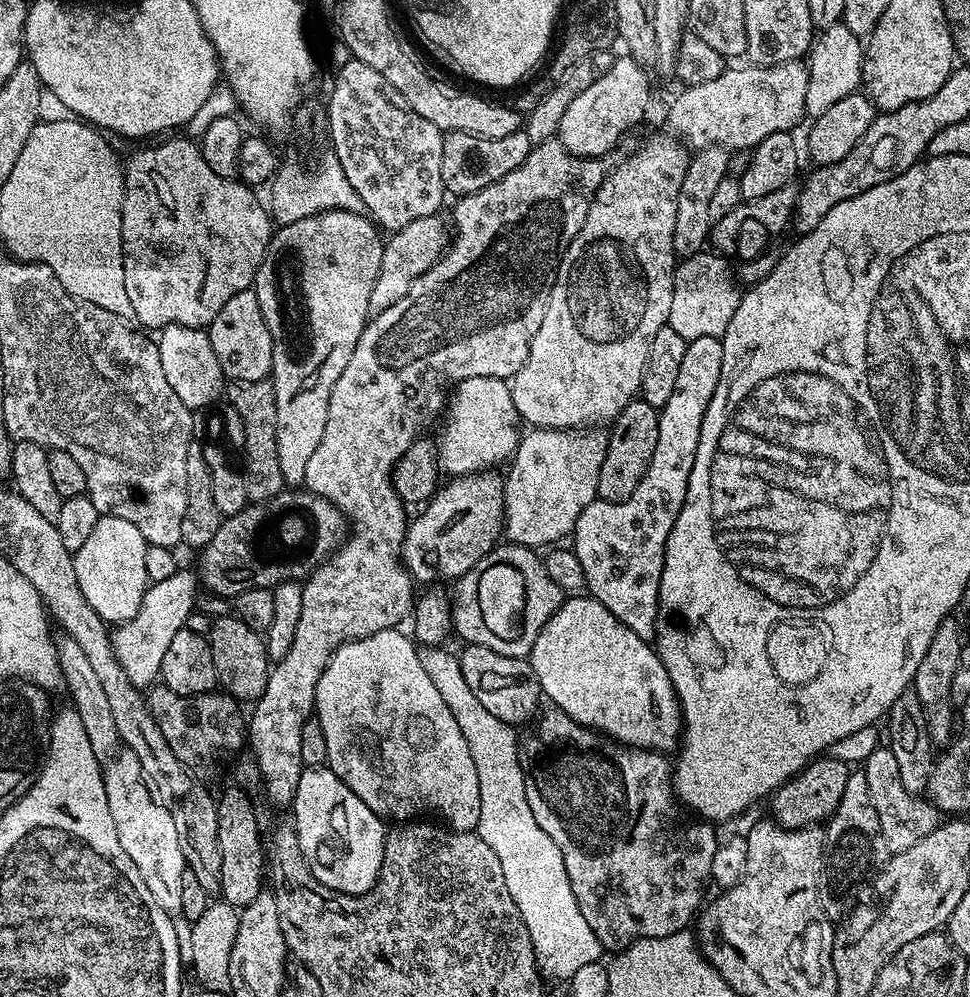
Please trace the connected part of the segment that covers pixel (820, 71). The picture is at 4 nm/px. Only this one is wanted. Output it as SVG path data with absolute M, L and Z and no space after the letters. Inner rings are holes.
M842 22L823 29L813 41L806 58L808 82L805 113L818 117L825 113L839 98L848 97L863 83L863 49L861 37L856 36Z

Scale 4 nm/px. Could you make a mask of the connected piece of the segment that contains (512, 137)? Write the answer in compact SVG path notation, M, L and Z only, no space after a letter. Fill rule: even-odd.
M445 132L442 142L442 182L445 193L459 198L471 192L482 190L510 174L510 170L518 170L522 162L526 162L532 153L533 144L523 132L506 134L506 138L482 138L465 132Z

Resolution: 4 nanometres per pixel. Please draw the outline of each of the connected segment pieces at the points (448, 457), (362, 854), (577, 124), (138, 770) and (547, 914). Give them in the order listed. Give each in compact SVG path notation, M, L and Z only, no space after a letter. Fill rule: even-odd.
M493 376L466 378L455 385L447 397L443 420L444 429L438 435L438 464L443 471L444 468L448 471L449 477L503 465L515 453L522 435L522 421L514 406L509 381Z
M321 766L304 769L298 778L298 790L292 799L290 811L296 815L296 820L294 819L296 837L308 863L308 871L314 874L314 878L318 878L318 882L351 896L361 896L363 892L368 892L374 887L380 877L384 857L385 821L376 816L374 810L370 810L370 806L366 806L366 802L358 798L358 794L354 794L350 786L341 782L331 768Z
M628 54L617 55L610 70L594 82L594 86L582 90L566 114L558 129L558 139L567 152L575 156L607 157L607 152L624 136L624 131L638 123L648 108L648 76L646 68Z
M121 747L116 756L107 761L103 773L106 802L110 802L110 818L114 818L114 830L118 830L122 850L126 850L126 854L130 854L130 862L138 866L138 874L142 874L146 890L154 894L154 902L158 902L160 909L169 914L179 914L182 910L182 870L186 865L178 846L174 820L150 794L142 762L138 762L138 754L134 754L134 750Z
M421 647L420 661L426 674L430 674L430 682L438 686L438 694L450 706L450 714L458 722L458 730L462 730L462 738L470 746L470 758L474 758L474 770L478 770L478 790L480 791L480 823L478 835L494 854L498 854L498 862L502 862L502 874L506 874L506 890L510 890L510 898L518 906L522 918L526 922L526 930L530 930L530 942L534 946L536 964L540 968L541 977L552 980L571 981L571 978L582 966L590 966L605 955L606 950L598 942L594 930L590 930L590 922L582 918L582 910L578 910L578 902L574 898L574 890L570 886L570 878L566 874L566 866L562 862L562 850L554 846L554 841L536 821L536 810L526 802L526 782L524 766L520 763L520 746L518 732L513 725L502 722L502 718L494 718L478 697L470 690L465 675L462 674L460 657L454 651L447 652L447 647Z

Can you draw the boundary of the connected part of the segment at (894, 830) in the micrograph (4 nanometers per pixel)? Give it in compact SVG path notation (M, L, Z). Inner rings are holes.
M891 747L874 749L865 758L862 771L866 778L866 786L870 786L870 798L874 802L874 810L878 810L880 839L889 853L910 850L914 842L922 842L926 834L930 834L942 823L942 813L931 799L923 795L915 796L904 789L902 780L898 776L898 762L894 759Z

